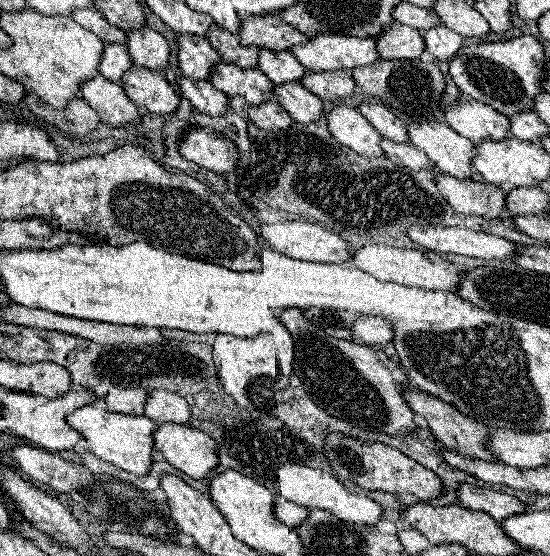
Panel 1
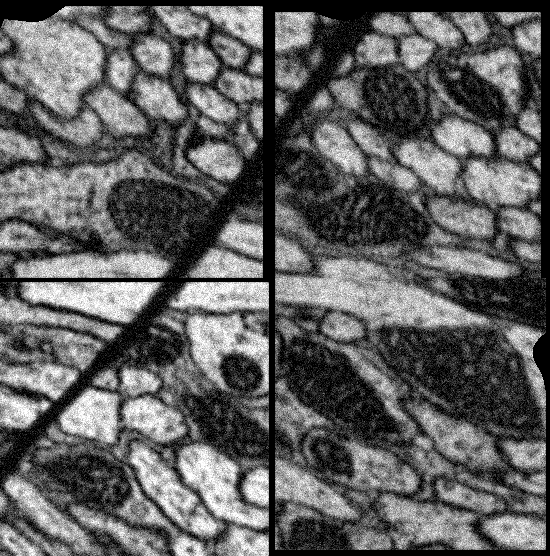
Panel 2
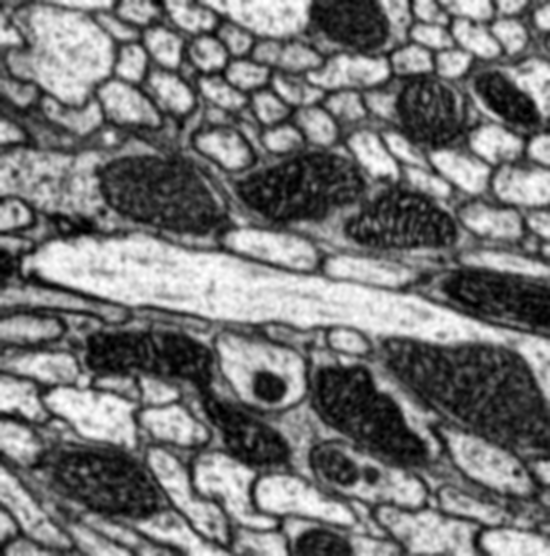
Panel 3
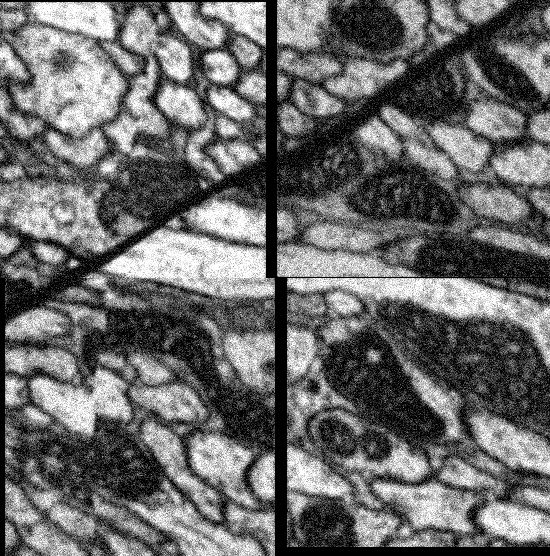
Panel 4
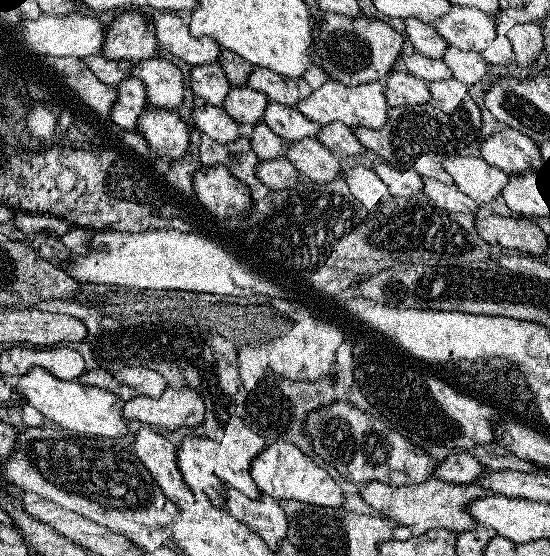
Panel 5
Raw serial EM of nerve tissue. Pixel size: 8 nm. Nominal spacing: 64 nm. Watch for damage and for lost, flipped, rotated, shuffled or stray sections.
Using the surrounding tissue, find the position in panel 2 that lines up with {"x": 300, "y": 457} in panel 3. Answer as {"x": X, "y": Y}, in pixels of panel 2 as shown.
{"x": 283, "y": 440}

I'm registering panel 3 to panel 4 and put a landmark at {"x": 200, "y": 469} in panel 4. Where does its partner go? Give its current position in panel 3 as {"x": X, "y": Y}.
{"x": 197, "y": 486}

